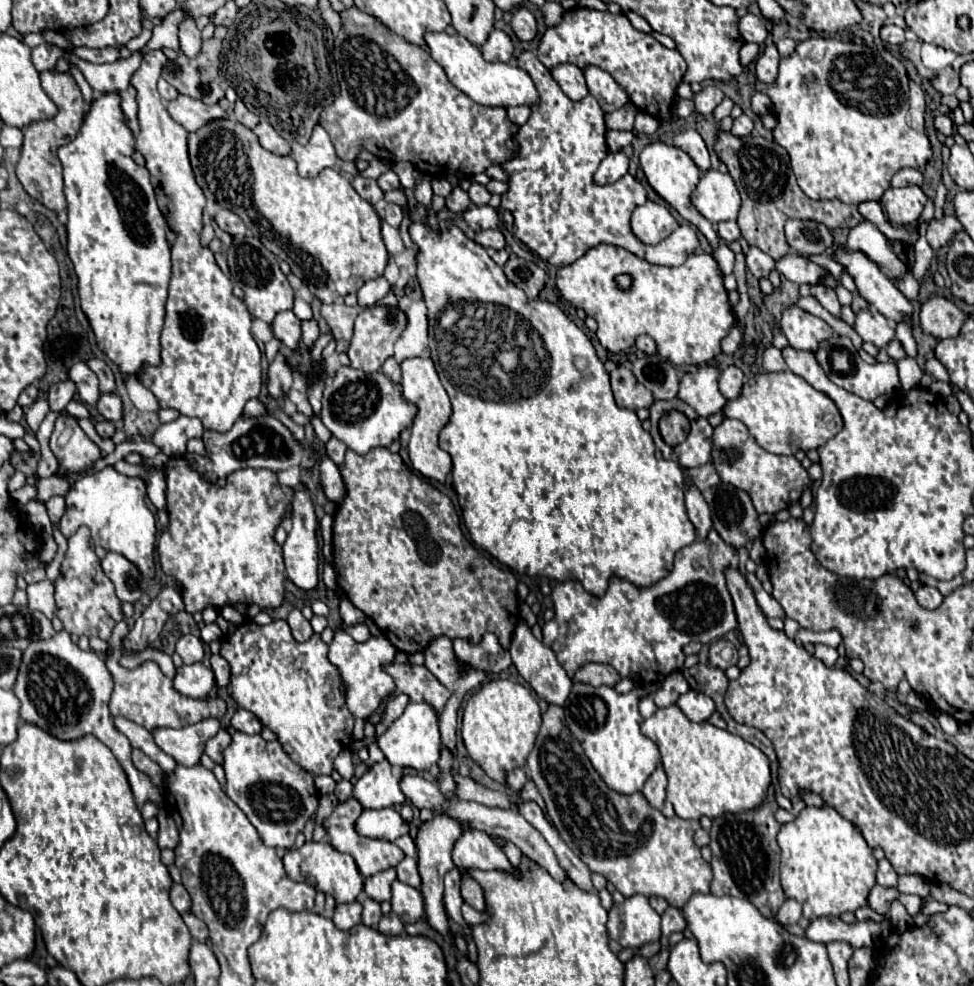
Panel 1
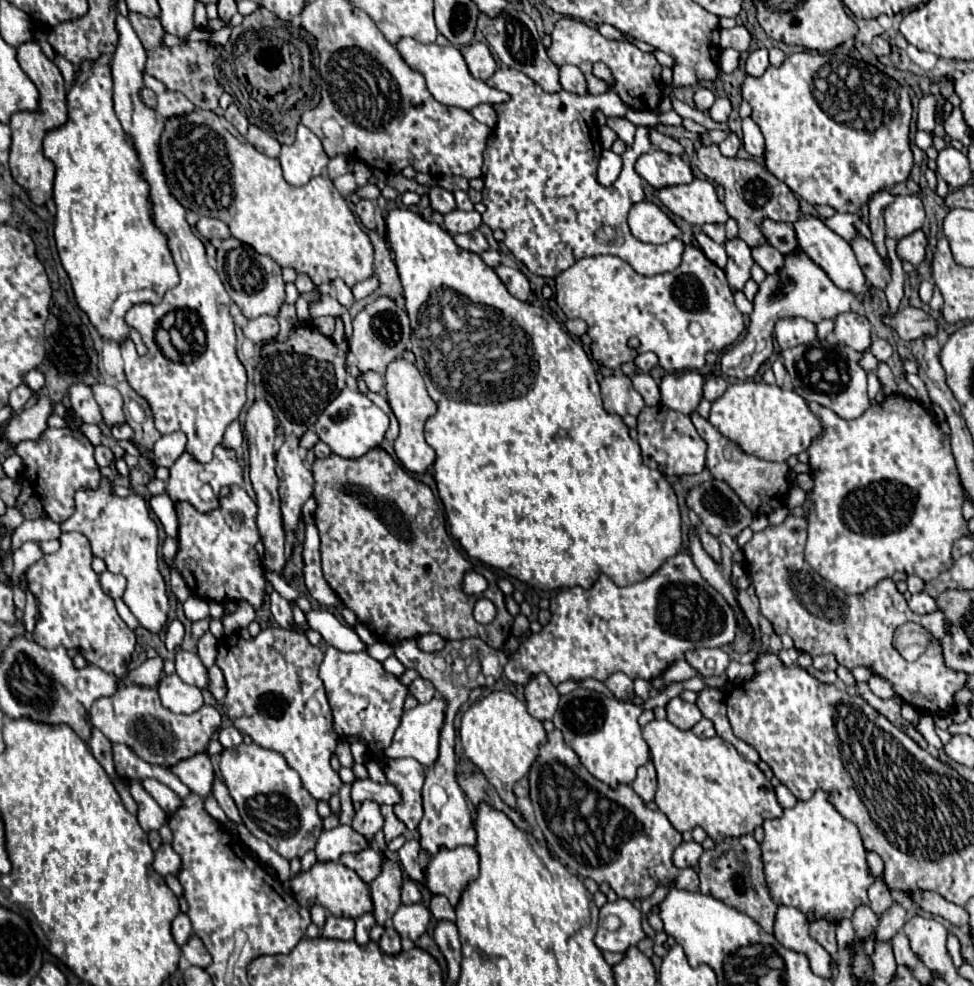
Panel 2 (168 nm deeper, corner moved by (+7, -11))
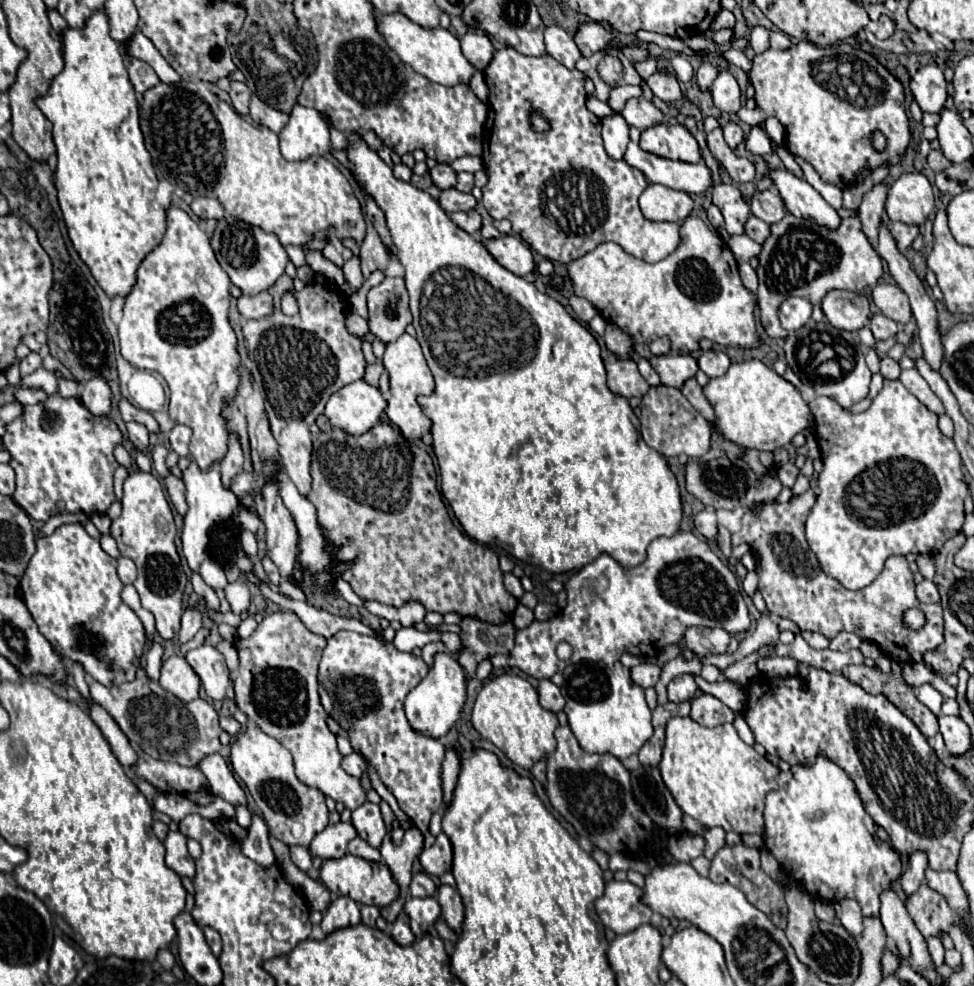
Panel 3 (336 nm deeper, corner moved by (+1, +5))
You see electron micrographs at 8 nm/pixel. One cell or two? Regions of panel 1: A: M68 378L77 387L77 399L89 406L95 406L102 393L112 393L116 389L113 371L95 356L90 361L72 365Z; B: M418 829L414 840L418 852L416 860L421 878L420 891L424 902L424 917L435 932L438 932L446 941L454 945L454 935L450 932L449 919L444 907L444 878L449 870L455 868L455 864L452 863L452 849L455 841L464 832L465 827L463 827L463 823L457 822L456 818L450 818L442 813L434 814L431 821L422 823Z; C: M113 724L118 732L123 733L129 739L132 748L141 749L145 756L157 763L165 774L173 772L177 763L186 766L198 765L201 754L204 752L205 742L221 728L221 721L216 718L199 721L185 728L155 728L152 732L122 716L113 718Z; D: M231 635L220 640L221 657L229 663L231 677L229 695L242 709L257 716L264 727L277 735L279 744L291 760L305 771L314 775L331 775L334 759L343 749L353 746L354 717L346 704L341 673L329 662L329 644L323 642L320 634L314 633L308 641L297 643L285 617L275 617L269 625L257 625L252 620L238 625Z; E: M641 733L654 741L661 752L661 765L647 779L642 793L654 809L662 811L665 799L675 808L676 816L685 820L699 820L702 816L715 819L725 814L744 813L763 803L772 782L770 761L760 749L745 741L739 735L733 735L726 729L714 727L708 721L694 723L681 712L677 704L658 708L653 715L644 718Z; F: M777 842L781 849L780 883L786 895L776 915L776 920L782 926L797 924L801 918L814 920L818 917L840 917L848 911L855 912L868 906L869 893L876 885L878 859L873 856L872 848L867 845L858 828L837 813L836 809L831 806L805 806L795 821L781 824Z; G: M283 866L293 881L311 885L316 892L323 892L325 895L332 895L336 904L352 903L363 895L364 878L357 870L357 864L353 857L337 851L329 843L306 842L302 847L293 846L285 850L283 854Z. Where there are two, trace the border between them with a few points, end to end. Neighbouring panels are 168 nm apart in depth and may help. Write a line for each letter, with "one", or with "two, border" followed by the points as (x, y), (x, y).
A: two, border (86, 362), (86, 365), (96, 377), (101, 394)
B: one
C: two, border (152, 732), (151, 736), (154, 742), (176, 763)
D: one
E: two, border (662, 765), (667, 780), (665, 787), (666, 798)
F: two, border (786, 898), (793, 898), (800, 904), (802, 917)
G: one

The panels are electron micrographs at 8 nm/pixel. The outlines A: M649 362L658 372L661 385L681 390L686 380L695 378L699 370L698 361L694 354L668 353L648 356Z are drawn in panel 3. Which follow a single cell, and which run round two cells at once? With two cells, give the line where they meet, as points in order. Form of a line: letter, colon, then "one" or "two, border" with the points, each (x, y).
A: one

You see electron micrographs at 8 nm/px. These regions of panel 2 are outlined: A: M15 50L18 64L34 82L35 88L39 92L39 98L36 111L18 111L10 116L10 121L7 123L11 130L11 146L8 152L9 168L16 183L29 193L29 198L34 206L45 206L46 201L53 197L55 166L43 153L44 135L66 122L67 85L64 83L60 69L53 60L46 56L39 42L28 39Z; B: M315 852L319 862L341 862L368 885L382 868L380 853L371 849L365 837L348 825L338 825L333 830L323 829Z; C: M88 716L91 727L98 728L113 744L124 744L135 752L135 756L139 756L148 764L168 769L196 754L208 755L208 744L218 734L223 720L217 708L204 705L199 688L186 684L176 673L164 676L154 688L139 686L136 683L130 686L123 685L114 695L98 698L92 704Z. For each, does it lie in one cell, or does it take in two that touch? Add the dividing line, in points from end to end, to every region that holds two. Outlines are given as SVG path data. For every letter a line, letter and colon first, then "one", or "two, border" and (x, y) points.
A: one
B: two, border (369, 848), (356, 852), (346, 852), (339, 861)
C: two, border (157, 687), (161, 703), (176, 713), (189, 714), (203, 705)

